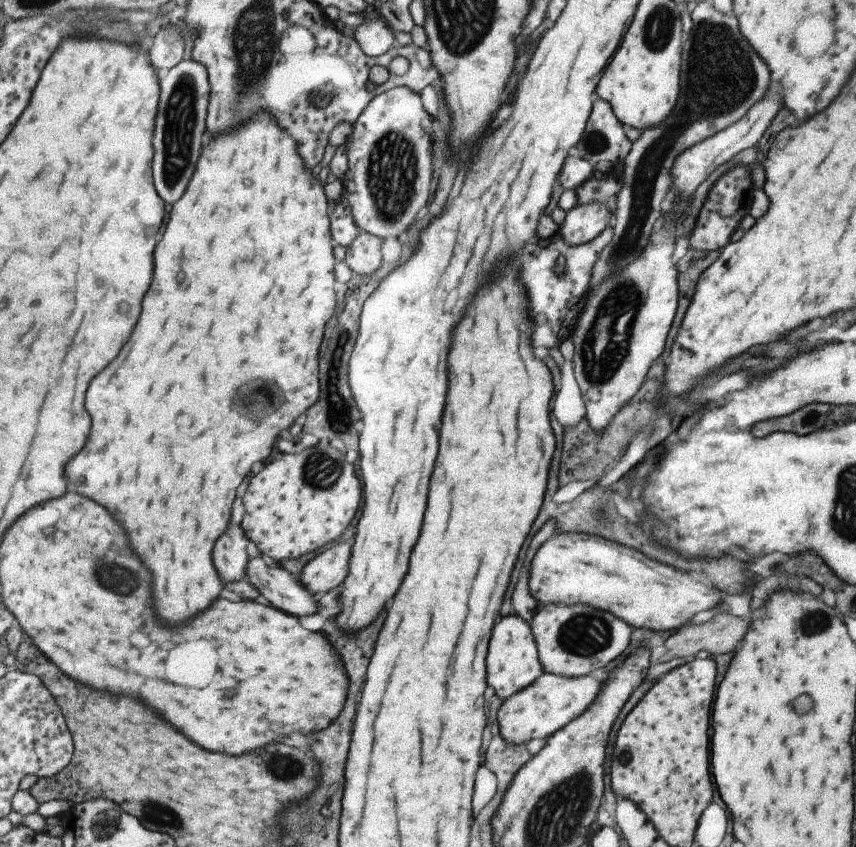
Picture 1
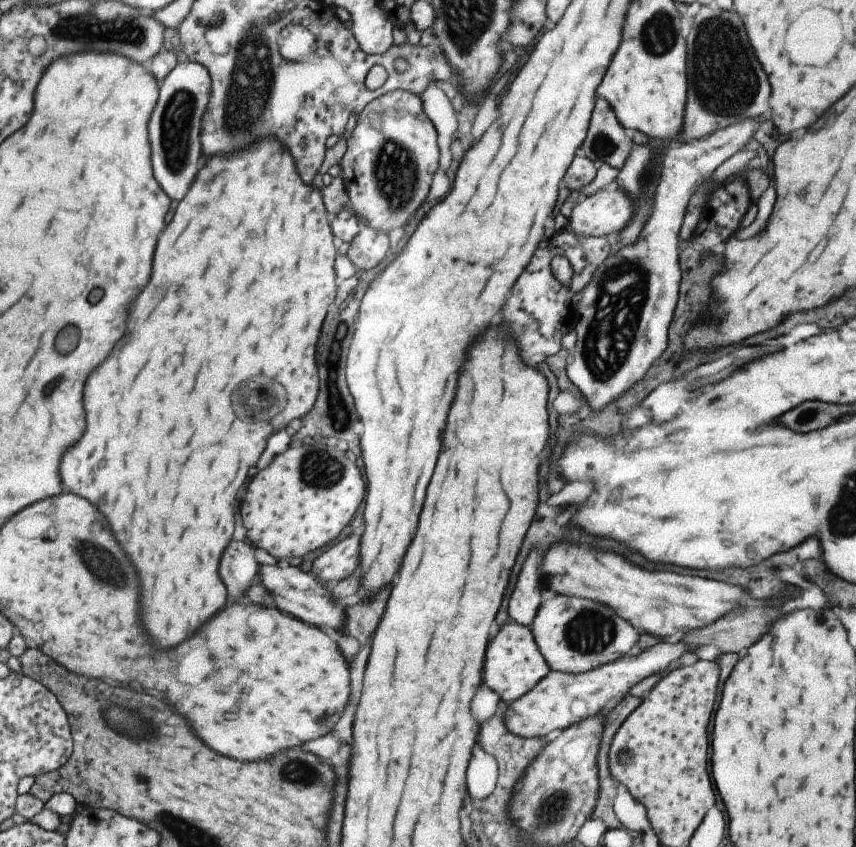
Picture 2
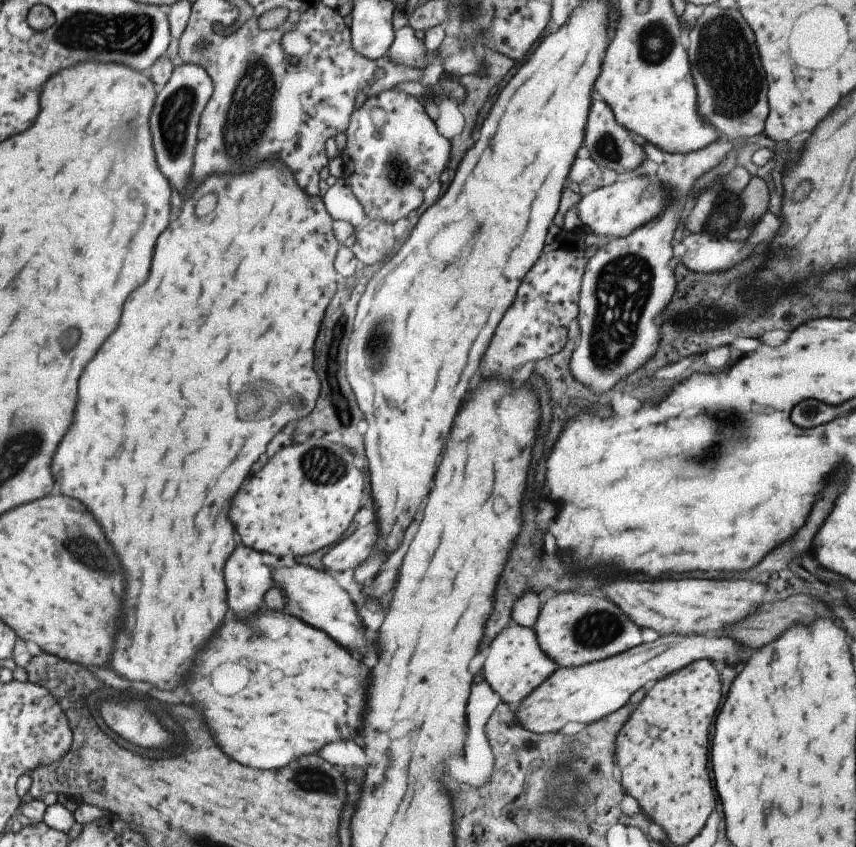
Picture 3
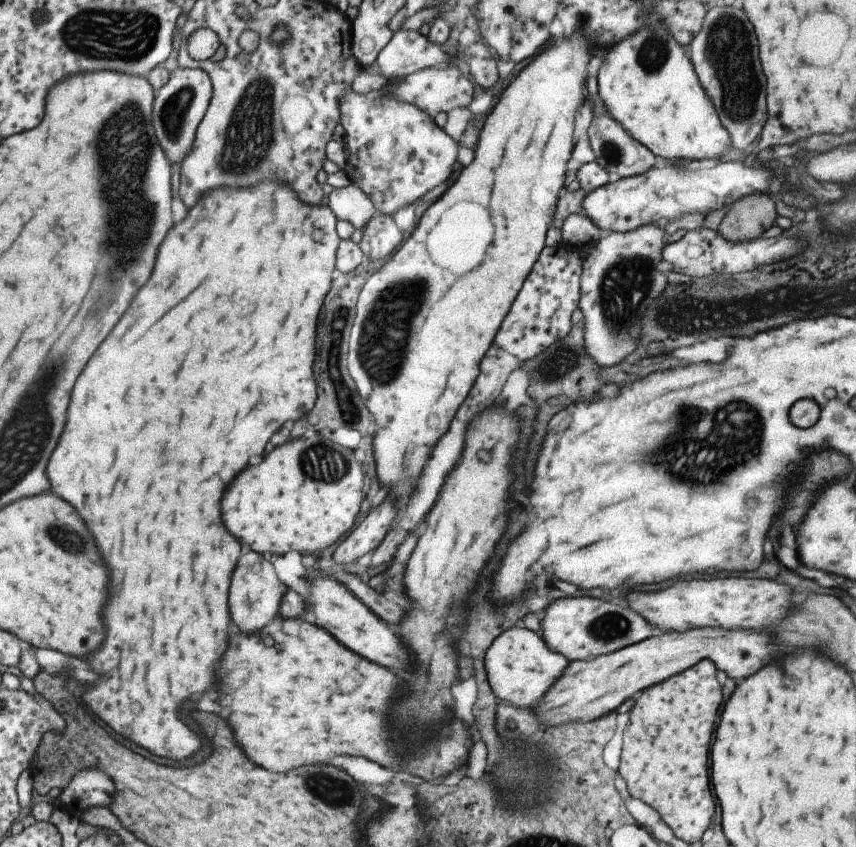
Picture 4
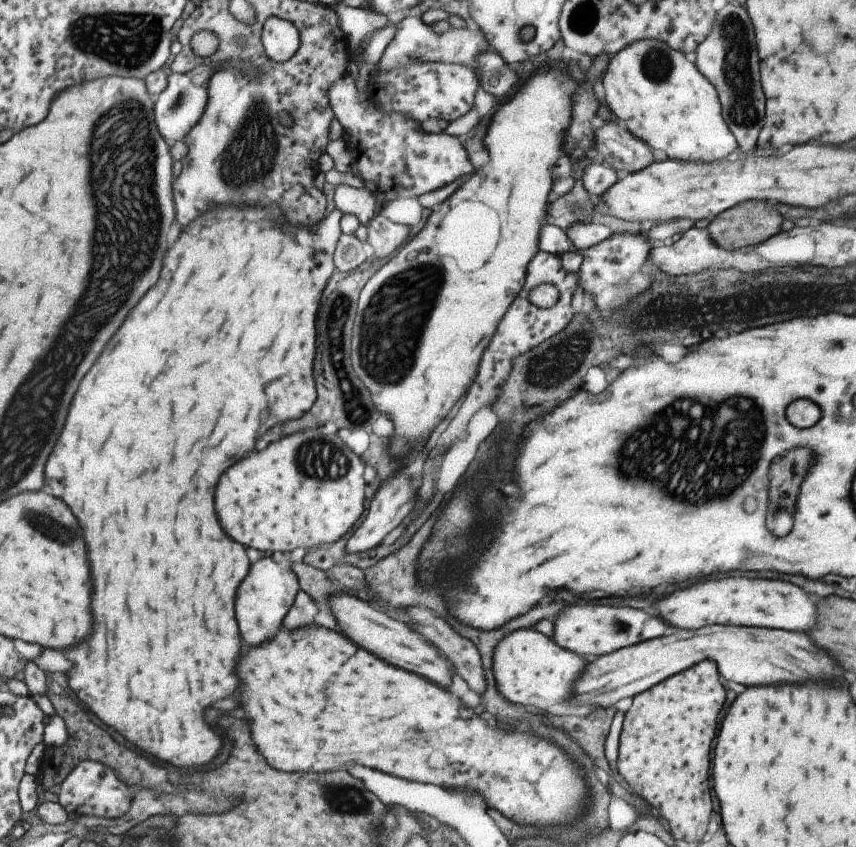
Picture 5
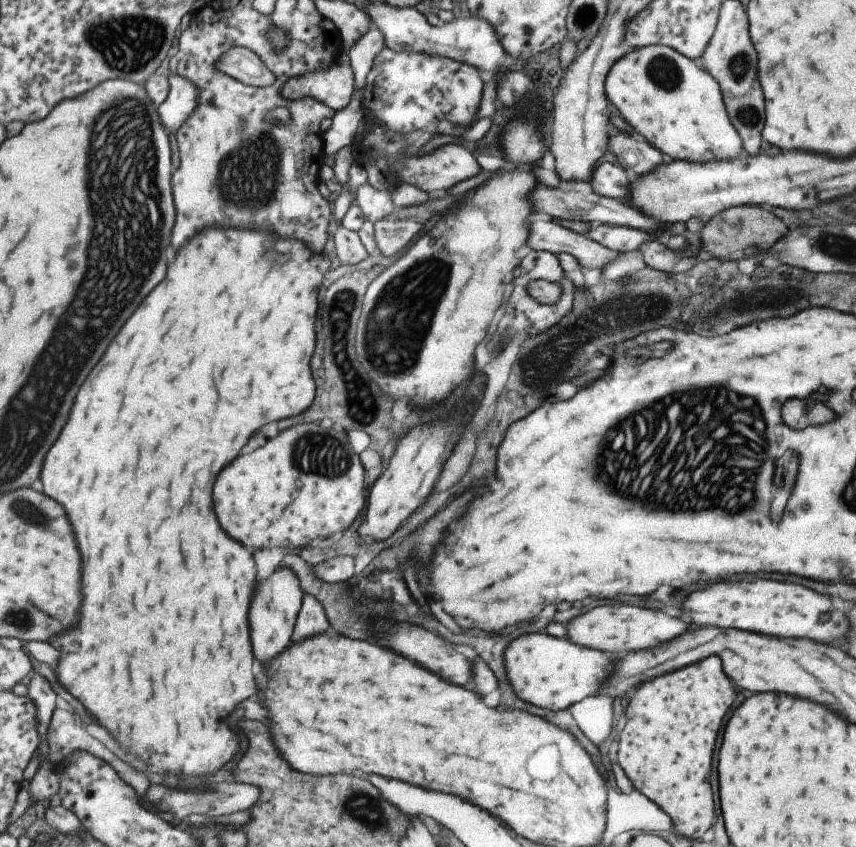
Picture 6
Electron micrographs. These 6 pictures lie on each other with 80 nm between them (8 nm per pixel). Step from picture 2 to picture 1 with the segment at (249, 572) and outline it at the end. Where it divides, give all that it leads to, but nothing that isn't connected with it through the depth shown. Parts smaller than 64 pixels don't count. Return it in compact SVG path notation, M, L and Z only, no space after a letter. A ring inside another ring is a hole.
M231 518L227 524L227 532L219 536L213 544L213 566L223 582L233 582L243 578L245 566L248 563L248 557L245 553L247 540L239 528L239 524Z

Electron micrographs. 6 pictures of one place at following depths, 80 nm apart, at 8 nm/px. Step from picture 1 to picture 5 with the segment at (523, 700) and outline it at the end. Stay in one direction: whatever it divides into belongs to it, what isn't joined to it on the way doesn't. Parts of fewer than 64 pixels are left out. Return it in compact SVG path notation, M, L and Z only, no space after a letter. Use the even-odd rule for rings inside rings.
M703 625L698 629L674 629L668 635L660 636L655 640L646 640L631 646L626 646L607 653L603 656L588 660L582 675L574 682L574 693L563 705L591 705L595 710L613 707L621 698L634 697L636 694L651 688L654 684L683 672L686 668L699 661L710 660L717 665L717 672L727 680L733 680L743 686L753 684L777 684L777 682L803 682L809 678L839 678L839 666L835 668L833 660L825 656L825 652L817 650L805 634L797 632L783 632L783 630L767 630L767 628L737 628L737 626Z

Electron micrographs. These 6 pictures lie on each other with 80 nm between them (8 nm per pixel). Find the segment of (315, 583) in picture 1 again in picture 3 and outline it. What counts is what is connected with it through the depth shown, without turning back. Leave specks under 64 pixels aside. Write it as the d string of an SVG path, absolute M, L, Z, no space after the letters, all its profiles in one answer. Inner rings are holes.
M375 522L367 524L365 528L357 528L347 538L339 540L335 546L325 551L320 560L324 571L332 575L337 570L345 572L359 566L371 554L375 538L377 538Z

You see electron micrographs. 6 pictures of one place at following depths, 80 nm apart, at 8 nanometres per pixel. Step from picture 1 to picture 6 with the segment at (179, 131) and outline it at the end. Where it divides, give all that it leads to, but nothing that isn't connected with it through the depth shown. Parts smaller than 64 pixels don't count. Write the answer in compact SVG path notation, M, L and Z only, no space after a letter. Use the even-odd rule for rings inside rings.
M241 47L222 52L217 59L216 70L254 87L266 87L274 81L271 71L255 53ZM171 73L167 78L169 90L157 105L159 124L167 134L174 136L176 130L186 121L186 118L195 110L198 90L196 86L182 76Z

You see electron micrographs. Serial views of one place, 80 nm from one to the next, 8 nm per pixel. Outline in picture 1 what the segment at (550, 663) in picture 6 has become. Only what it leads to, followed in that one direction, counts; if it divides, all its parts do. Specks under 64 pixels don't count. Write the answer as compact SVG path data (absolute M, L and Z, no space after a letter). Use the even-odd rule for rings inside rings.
M503 616L499 618L499 622L493 624L485 666L487 666L487 684L495 690L497 696L501 696L501 700L525 688L542 673L530 626L522 618Z

